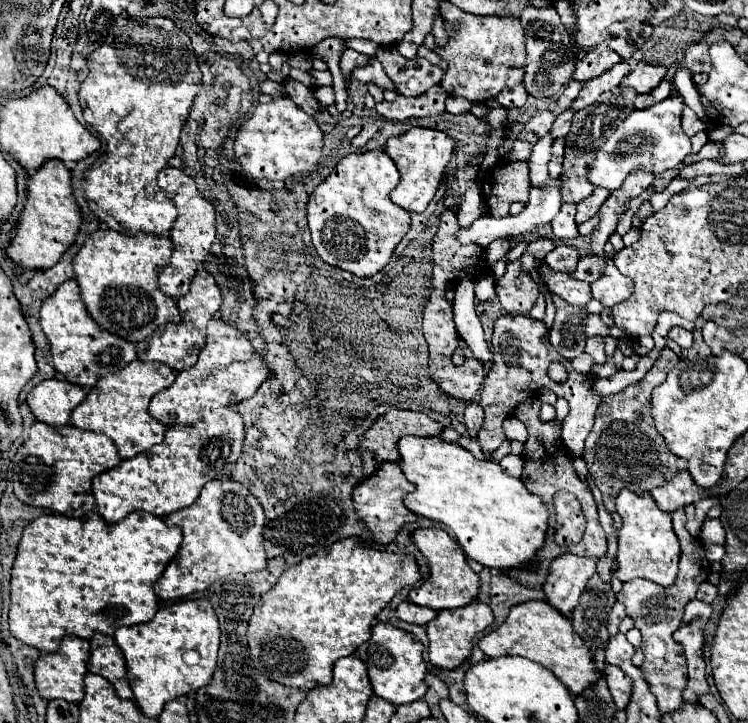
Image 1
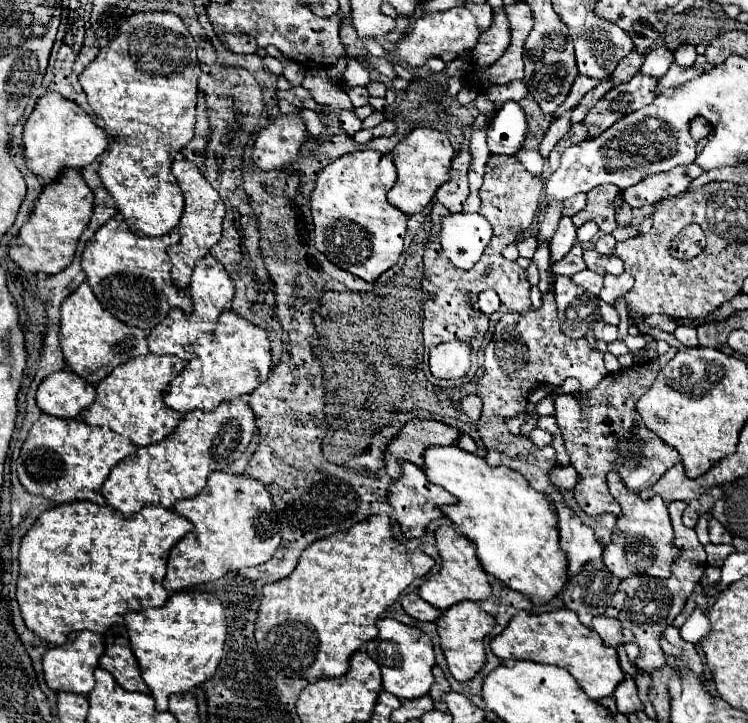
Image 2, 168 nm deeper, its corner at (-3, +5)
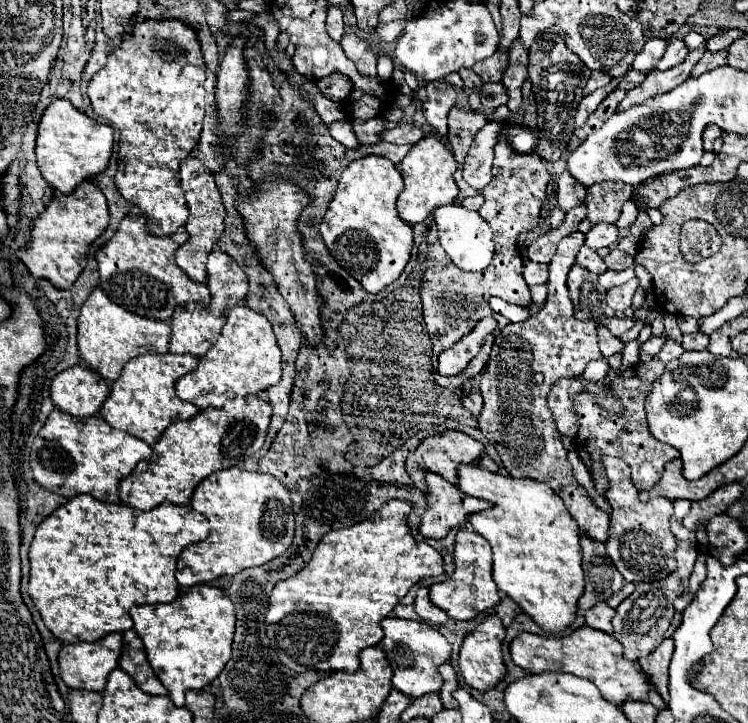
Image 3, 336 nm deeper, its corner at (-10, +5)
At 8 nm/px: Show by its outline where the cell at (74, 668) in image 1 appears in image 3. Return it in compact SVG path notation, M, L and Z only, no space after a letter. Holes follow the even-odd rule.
M111 633L95 643L63 645L59 651L61 679L73 689L103 691L107 675L119 665L121 633Z

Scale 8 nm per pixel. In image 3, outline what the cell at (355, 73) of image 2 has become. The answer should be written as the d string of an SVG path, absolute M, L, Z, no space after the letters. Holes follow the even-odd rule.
M355 33L343 35L341 47L345 55L355 63L361 75L375 77L377 75L377 53L371 49L371 45L363 39L359 39Z

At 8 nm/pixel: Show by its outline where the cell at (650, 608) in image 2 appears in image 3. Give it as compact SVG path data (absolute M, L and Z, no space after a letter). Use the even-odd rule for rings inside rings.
M679 499L673 501L675 511L671 517L671 531L675 533L677 539L677 551L675 551L675 559L677 559L677 567L671 575L667 575L665 579L659 581L647 581L647 583L637 583L635 591L621 601L621 605L615 609L615 615L611 619L613 625L613 637L619 639L619 643L625 649L625 657L631 661L637 661L639 657L645 657L649 653L653 653L655 647L659 647L659 643L665 639L665 631L671 625L673 619L673 601L677 599L677 595L681 595L687 589L687 581L689 575L693 571L693 563L697 559L697 537L695 531L689 531L683 527L683 517L689 513L691 509L691 501L687 499Z

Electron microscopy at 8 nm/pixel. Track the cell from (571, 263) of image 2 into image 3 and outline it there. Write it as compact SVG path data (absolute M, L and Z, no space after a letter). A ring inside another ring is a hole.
M587 245L581 247L581 251L579 251L579 255L577 255L577 263L583 265L583 267L587 267L591 273L597 273L597 275L607 271L607 265L605 265L603 259L599 257L599 253L597 253L595 249L587 247Z

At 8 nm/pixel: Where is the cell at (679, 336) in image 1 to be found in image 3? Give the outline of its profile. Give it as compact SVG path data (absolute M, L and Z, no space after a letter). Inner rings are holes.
M699 331L683 335L683 347L687 351L703 351L703 349L707 349L707 345L709 345L709 337Z

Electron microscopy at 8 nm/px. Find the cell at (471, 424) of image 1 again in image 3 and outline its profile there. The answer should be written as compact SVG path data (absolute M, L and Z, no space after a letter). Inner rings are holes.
M479 393L463 395L463 397L461 397L461 401L463 401L465 409L469 409L473 415L479 415L479 413L481 413L481 409L483 409L483 399L481 399L481 395L479 395Z

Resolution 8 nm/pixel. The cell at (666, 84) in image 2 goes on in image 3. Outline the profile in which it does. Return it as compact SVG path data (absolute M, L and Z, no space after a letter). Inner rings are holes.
M723 49L723 51L717 51L717 53L705 53L703 55L703 59L695 65L695 69L693 69L693 77L699 77L701 73L705 73L705 71L711 71L711 69L717 69L717 67L721 67L721 65L725 65L727 63L727 49Z

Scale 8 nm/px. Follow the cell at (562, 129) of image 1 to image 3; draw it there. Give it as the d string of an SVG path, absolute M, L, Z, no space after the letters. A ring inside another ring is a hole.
M631 69L631 71L625 75L625 79L619 83L619 89L633 89L633 87L641 85L641 81L643 81L645 77L647 77L647 73L639 73L639 71Z

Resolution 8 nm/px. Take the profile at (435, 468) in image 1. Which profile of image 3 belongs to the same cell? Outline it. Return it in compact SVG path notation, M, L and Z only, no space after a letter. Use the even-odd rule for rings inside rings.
M461 465L459 485L465 495L487 499L495 503L493 509L481 511L469 517L473 529L483 535L493 547L493 579L507 597L511 597L525 615L529 615L545 633L559 633L569 627L577 617L577 599L583 595L583 569L581 569L581 545L579 527L567 513L563 499L547 485L531 479L513 479L509 475L491 473L479 465Z

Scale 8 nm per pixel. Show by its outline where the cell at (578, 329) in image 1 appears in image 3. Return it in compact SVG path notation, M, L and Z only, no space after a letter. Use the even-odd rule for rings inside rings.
M575 263L569 271L567 287L575 307L575 317L583 321L587 319L599 321L599 317L605 313L607 307L607 303L603 301L605 289L599 285L599 277Z

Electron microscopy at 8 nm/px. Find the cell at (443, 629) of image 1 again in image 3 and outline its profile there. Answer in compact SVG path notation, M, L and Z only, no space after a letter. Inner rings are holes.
M495 615L487 617L481 625L475 627L473 633L465 637L461 645L461 655L459 655L459 669L469 687L477 691L489 691L507 675L507 667L503 663L503 653L501 653L503 639L505 639L505 627L501 619Z

